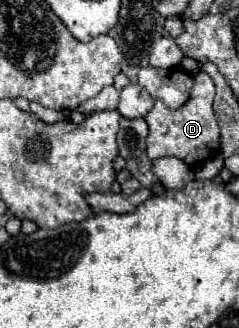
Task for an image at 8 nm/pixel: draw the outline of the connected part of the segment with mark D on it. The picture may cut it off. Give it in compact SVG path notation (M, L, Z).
M198 73L194 77L194 87L190 91L188 101L178 107L170 109L162 101L156 101L152 111L144 117L148 123L148 139L146 139L146 153L150 159L160 159L160 157L178 157L186 161L190 167L196 167L204 163L206 159L214 157L220 153L220 127L212 109L214 103L214 83L206 73Z

